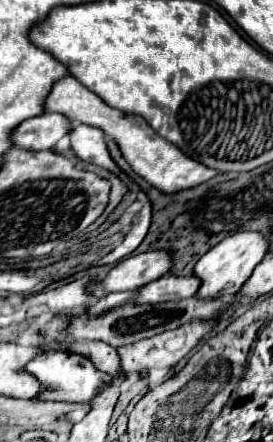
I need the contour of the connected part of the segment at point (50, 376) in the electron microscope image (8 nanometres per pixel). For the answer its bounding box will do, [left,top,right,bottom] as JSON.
[28,352,110,402]

